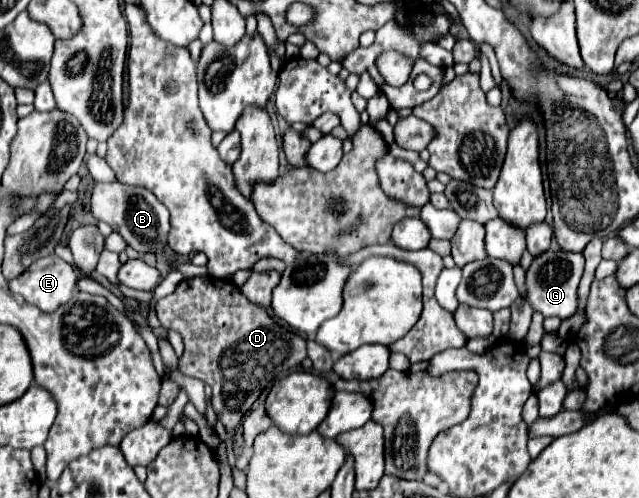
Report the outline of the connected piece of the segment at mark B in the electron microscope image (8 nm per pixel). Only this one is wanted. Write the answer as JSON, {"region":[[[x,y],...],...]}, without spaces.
{"region":[[[119,181],[115,183],[95,183],[93,195],[91,195],[91,213],[97,221],[105,221],[117,231],[129,247],[133,247],[137,253],[163,253],[167,247],[167,235],[169,235],[169,211],[167,207],[147,189],[143,187],[131,187],[123,185]]]}

